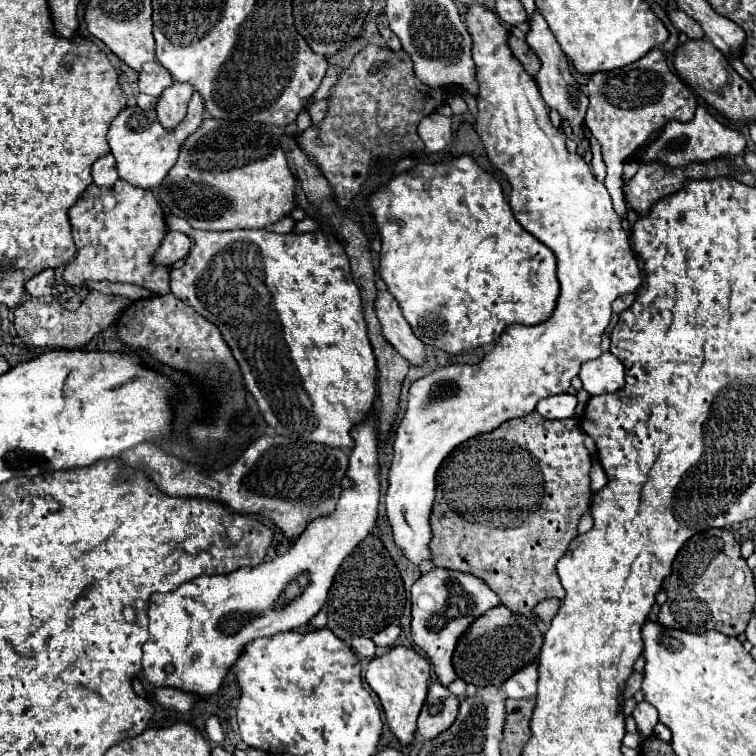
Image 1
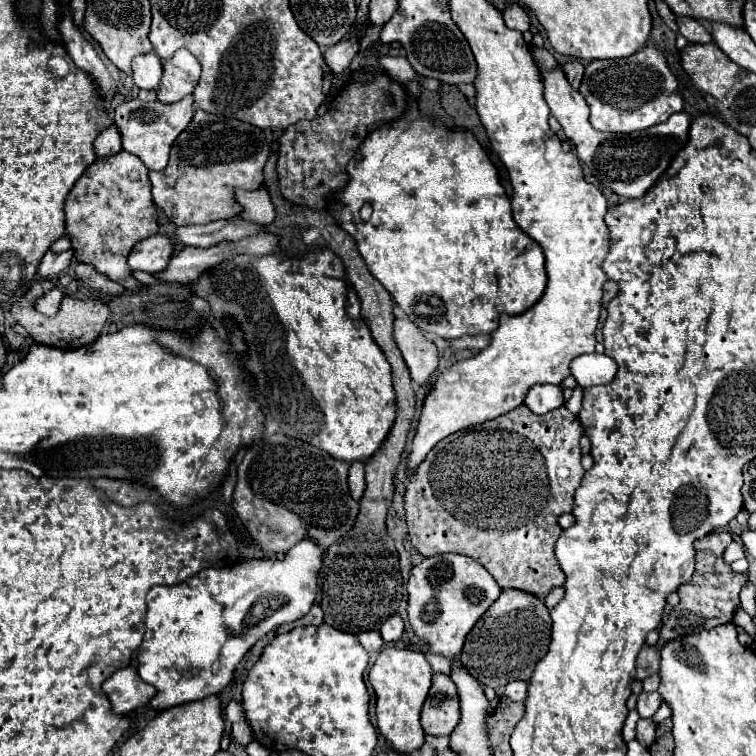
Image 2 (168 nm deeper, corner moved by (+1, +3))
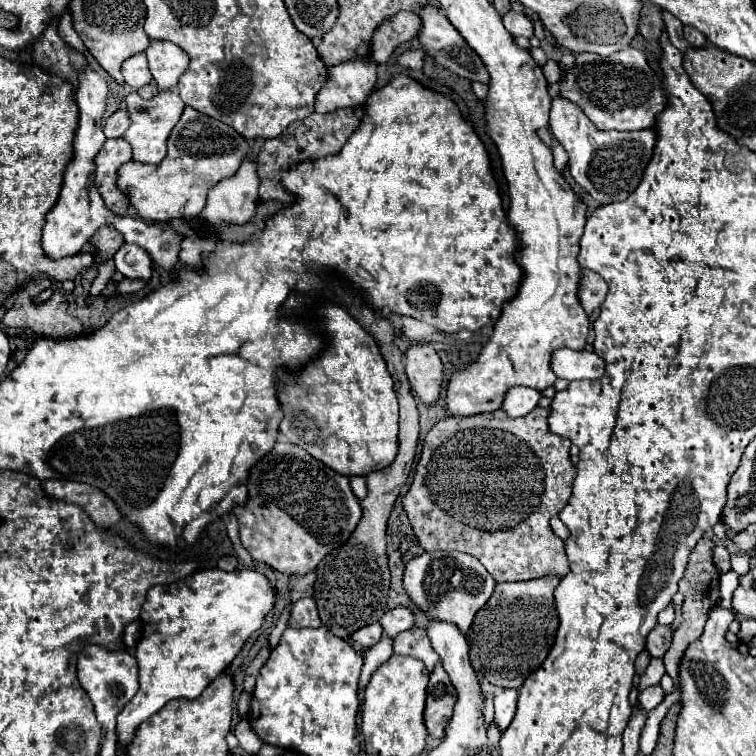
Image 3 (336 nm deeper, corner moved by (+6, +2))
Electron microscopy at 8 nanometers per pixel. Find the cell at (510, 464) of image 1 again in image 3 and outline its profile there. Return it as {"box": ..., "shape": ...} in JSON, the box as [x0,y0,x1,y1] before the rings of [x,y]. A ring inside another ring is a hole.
{"box":[403,408,575,582],"shape":[[[535,408],[521,418],[509,418],[497,410],[467,418],[451,416],[429,430],[413,484],[403,500],[413,530],[427,552],[459,550],[477,556],[497,582],[569,574],[563,540],[553,534],[549,520],[563,510],[571,496],[575,466],[569,460],[571,442],[549,430],[547,416],[549,408]]]}

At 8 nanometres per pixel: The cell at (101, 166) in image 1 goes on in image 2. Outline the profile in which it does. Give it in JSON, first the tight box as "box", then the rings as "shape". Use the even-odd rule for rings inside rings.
{"box":[94,127,122,159],"shape":[[[110,127],[110,129],[102,131],[98,135],[98,139],[94,141],[94,151],[96,151],[98,159],[106,159],[106,157],[112,157],[114,153],[120,153],[122,145],[120,145],[120,133],[118,133],[118,129]]]}

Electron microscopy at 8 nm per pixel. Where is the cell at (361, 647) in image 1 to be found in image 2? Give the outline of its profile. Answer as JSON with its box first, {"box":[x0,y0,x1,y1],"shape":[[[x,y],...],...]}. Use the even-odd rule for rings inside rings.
{"box":[358,631,384,653],"shape":[[[378,631],[360,633],[360,635],[358,635],[358,641],[360,641],[360,645],[362,645],[368,653],[378,653],[378,651],[382,649],[382,645],[384,645],[384,641],[382,641],[382,637],[380,637]]]}

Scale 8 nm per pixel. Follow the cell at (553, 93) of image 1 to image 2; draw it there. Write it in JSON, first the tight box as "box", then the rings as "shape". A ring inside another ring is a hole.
{"box":[542,67,692,199],"shape":[[[554,67],[550,71],[542,71],[542,81],[544,81],[544,99],[552,111],[552,115],[560,121],[566,137],[576,145],[576,151],[578,151],[578,159],[582,159],[592,175],[600,181],[604,181],[602,185],[608,187],[612,193],[616,193],[618,197],[624,197],[624,199],[636,199],[636,197],[642,197],[646,193],[646,189],[650,189],[660,177],[662,173],[666,173],[666,169],[670,167],[670,161],[676,157],[676,153],[686,145],[688,141],[688,131],[690,131],[690,121],[692,117],[682,111],[682,113],[674,113],[668,121],[664,123],[658,123],[646,131],[634,131],[634,133],[626,133],[626,135],[612,135],[612,133],[600,133],[596,131],[590,121],[588,121],[588,105],[586,105],[586,99],[582,97],[580,91],[574,91],[574,87],[568,83],[562,67]]]}

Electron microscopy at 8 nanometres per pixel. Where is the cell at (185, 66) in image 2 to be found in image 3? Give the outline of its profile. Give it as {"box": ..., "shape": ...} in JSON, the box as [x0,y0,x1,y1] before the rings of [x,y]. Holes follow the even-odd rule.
{"box":[145,40,189,90],"shape":[[[151,40],[145,54],[147,54],[149,70],[153,74],[153,80],[159,86],[159,90],[173,88],[177,84],[179,76],[189,66],[189,56],[175,42]]]}

